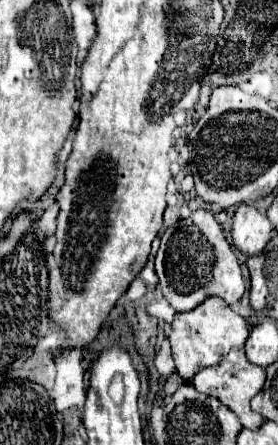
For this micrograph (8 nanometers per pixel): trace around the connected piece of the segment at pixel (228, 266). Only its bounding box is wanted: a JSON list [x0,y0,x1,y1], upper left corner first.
[155,209,245,311]

